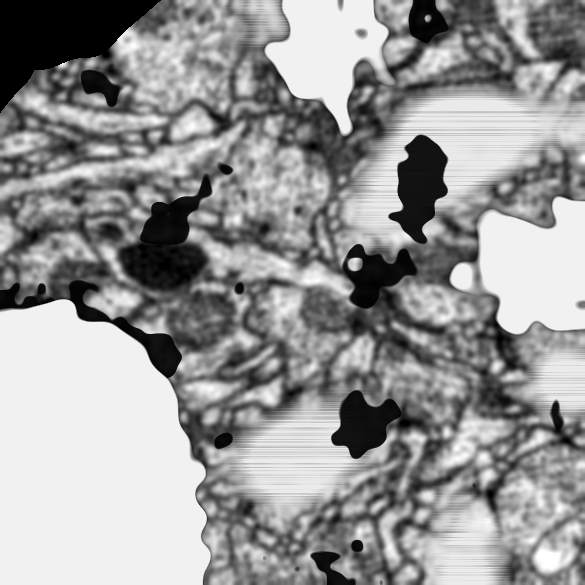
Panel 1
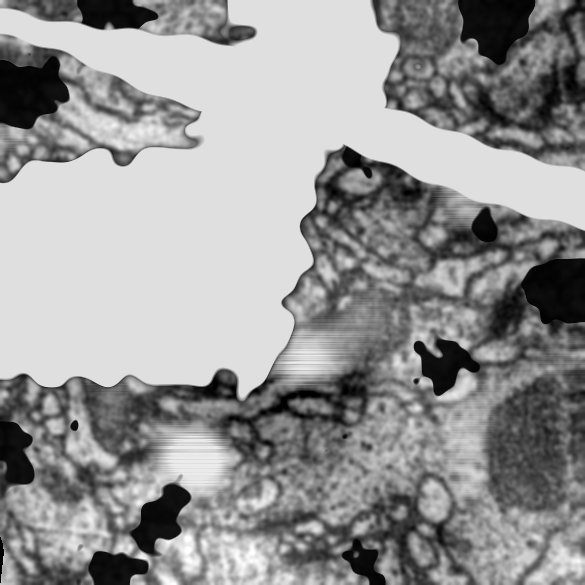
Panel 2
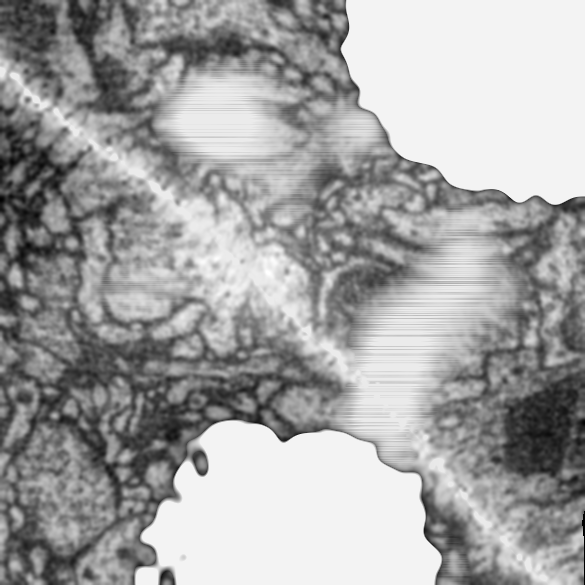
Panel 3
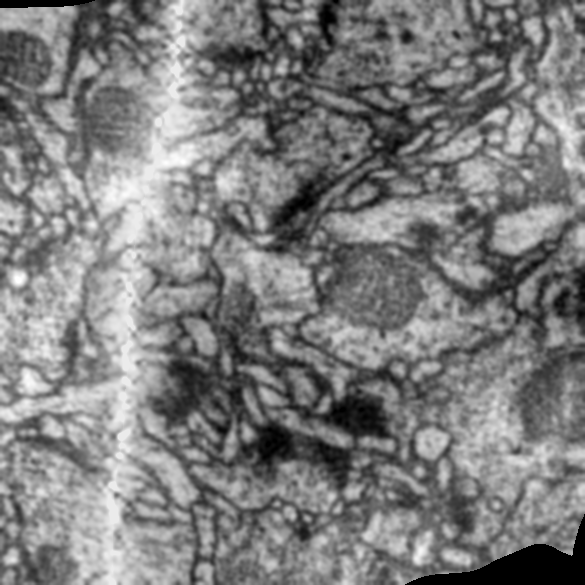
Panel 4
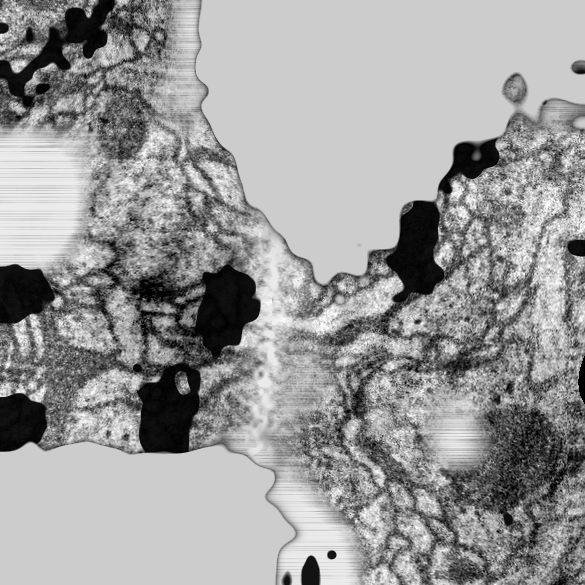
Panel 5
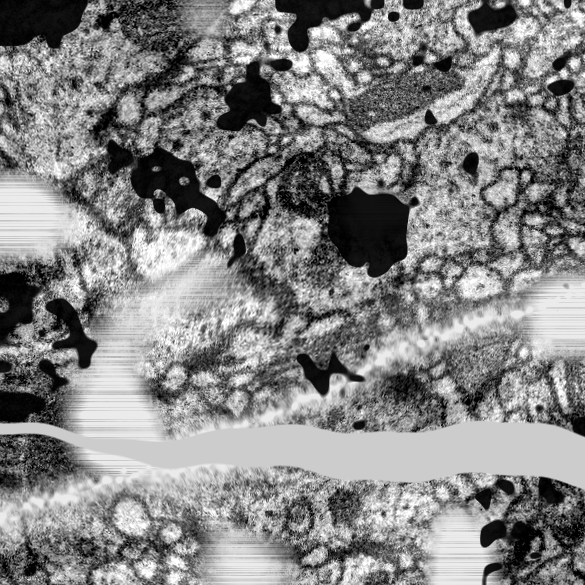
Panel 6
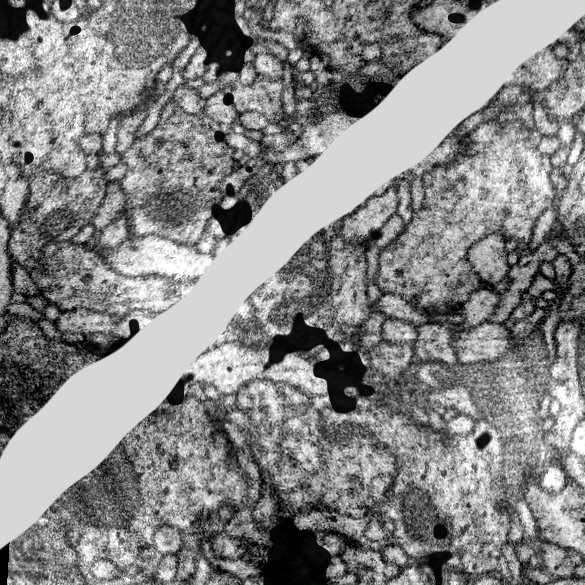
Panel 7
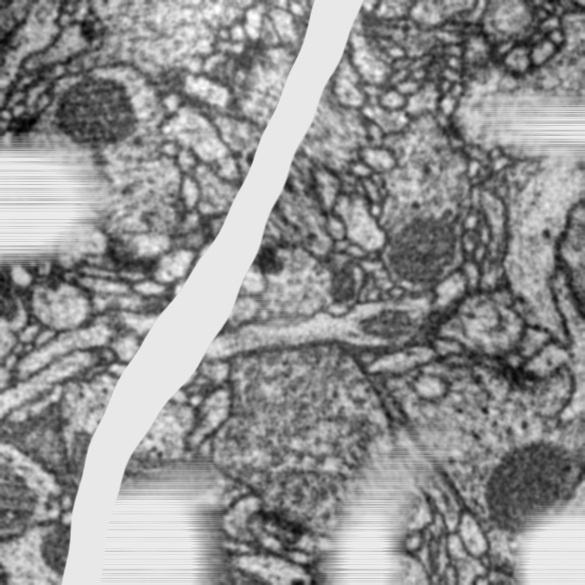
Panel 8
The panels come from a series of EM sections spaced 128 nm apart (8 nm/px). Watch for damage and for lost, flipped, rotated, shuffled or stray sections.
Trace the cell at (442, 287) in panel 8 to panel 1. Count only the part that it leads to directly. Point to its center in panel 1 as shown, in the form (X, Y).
(151, 196)

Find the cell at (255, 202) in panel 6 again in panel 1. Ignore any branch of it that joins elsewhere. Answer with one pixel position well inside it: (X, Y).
(206, 219)

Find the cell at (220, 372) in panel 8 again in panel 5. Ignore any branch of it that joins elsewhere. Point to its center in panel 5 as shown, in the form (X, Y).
(157, 353)

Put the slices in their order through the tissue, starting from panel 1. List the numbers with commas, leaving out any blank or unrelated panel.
1, 4, 3, 2, 6, 7, 5, 8

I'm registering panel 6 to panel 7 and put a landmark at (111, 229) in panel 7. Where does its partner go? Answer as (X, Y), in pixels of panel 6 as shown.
(154, 217)

